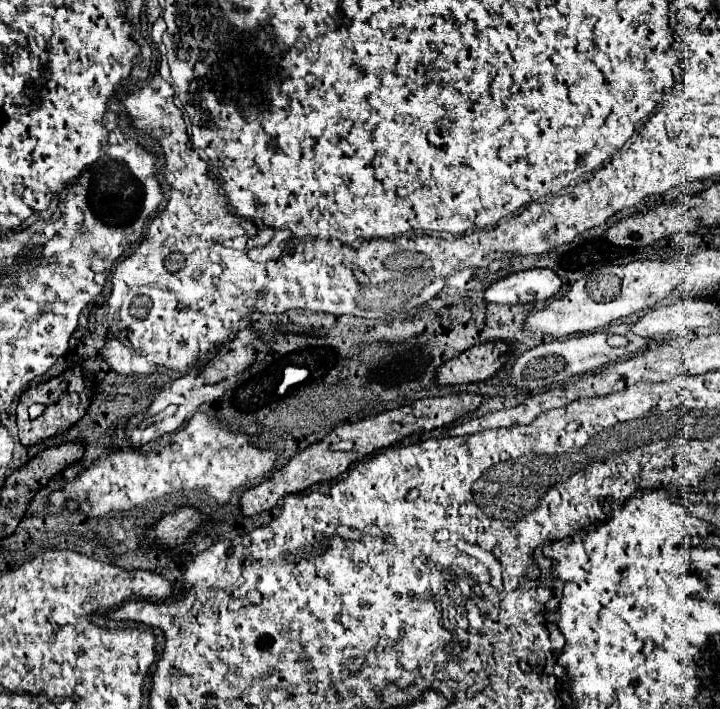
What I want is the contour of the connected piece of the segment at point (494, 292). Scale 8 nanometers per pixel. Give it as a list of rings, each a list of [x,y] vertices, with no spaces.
[[[534,268],[492,282],[484,292],[484,300],[492,304],[526,304],[548,300],[558,290],[560,278],[554,272],[546,268]]]

